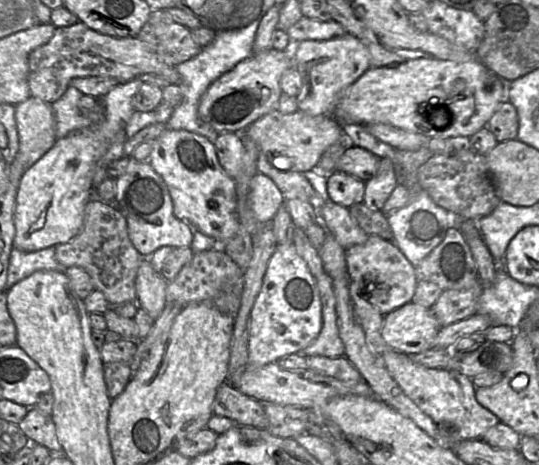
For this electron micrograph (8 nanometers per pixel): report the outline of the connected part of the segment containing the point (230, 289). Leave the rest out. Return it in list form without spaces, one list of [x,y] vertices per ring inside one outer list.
[[[222,248],[196,252],[193,258],[167,283],[166,302],[178,302],[182,307],[210,300],[224,313],[236,316],[244,287],[244,269],[240,268]]]

